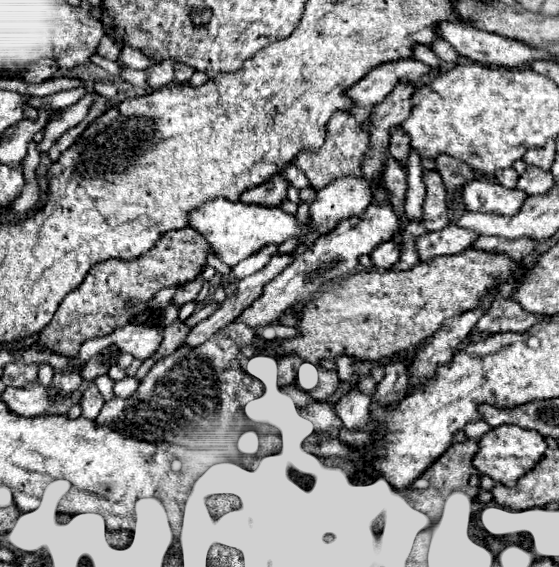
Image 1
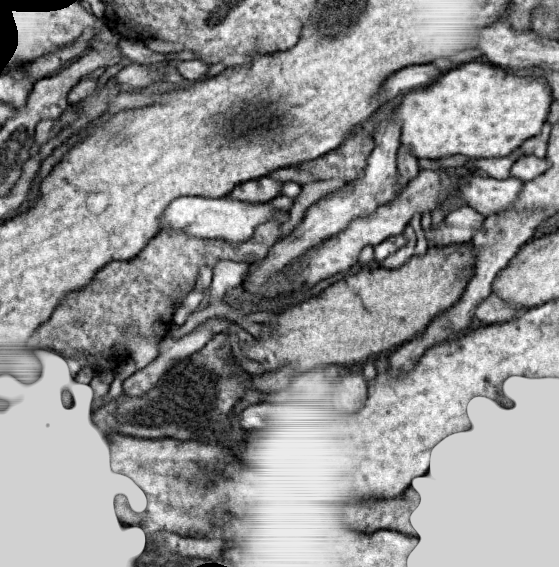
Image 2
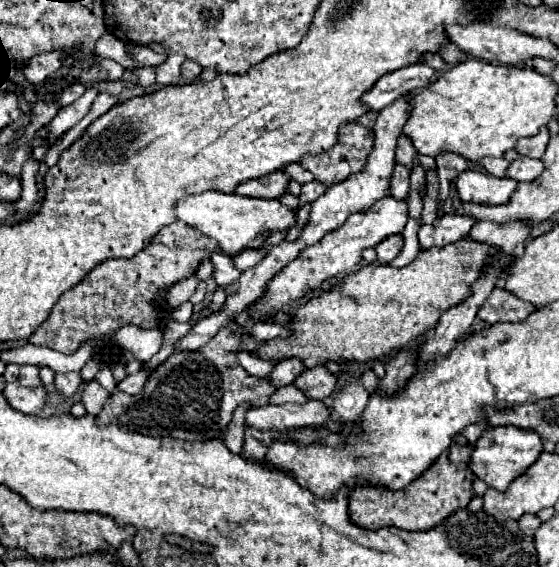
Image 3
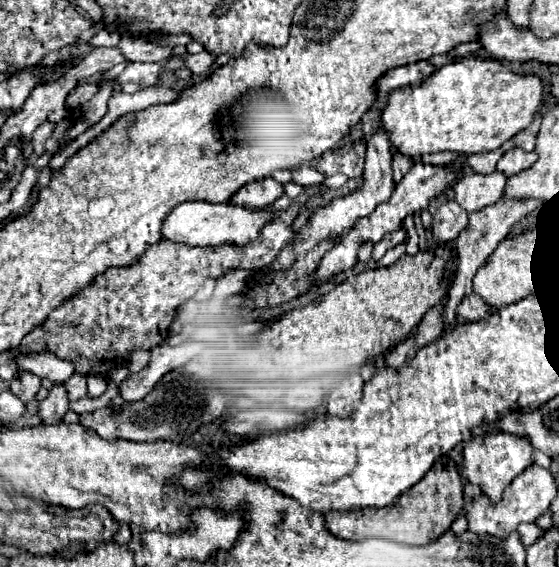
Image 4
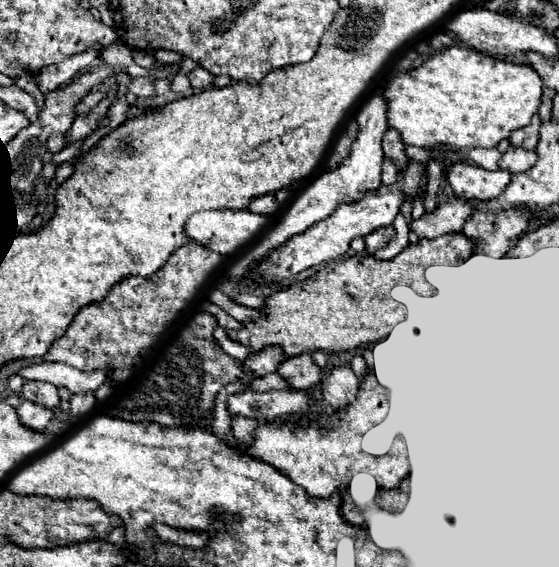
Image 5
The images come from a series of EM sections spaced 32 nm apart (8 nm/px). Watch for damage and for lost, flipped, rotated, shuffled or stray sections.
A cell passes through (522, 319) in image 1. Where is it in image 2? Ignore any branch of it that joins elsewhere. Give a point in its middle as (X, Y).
(493, 310)

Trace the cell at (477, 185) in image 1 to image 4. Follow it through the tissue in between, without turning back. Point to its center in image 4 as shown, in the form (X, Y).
(475, 193)

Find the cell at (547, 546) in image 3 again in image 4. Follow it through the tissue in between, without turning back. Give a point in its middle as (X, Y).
(541, 558)

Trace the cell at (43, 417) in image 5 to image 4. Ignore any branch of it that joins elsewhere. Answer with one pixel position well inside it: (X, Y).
(7, 406)

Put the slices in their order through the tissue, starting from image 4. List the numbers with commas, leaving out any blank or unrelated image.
4, 2, 5, 3, 1

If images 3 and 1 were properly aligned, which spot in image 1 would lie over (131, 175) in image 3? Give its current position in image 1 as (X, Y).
(135, 178)

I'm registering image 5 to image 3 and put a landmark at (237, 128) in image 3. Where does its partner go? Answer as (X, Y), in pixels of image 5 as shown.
(249, 140)

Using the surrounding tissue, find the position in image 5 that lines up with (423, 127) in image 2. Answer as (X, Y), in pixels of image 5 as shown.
(409, 114)

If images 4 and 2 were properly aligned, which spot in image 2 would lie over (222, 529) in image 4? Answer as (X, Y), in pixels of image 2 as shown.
(237, 528)

